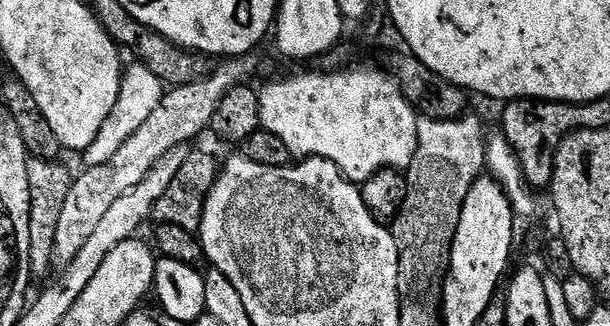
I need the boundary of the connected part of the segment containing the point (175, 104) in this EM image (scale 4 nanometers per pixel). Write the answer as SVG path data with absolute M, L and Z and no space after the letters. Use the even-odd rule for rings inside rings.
M254 55L233 56L226 59L220 67L219 65L212 71L211 75L197 84L176 86L168 89L160 100L160 104L155 108L150 116L146 119L140 128L132 134L120 147L119 151L113 155L113 158L105 164L90 166L83 170L83 174L79 175L72 181L68 196L65 198L65 205L61 208L60 219L57 222L57 235L54 241L54 252L52 257L54 261L61 266L69 265L77 256L79 250L90 238L102 217L112 205L132 191L137 185L141 184L147 178L152 168L159 163L164 156L174 153L179 146L195 139L197 136L208 131L211 125L213 114L217 110L217 105L221 104L224 94L231 91L233 87L246 83L248 78L257 68L257 62Z

